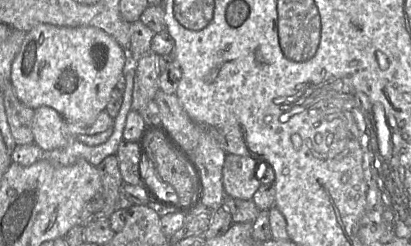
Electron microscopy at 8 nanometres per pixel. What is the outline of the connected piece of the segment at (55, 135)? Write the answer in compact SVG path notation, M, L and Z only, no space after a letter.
M49 106L36 108L32 119L34 144L43 151L65 147L69 139L76 139L64 134L65 123L64 118L55 109Z

